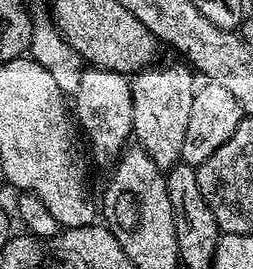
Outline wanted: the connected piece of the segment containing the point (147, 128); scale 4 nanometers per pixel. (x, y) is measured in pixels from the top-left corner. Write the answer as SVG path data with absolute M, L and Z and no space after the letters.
M179 63L148 66L134 73L131 80L131 94L134 98L134 139L138 147L142 148L145 154L149 154L151 161L164 170L174 168L183 159L185 129L189 127L189 113L197 87L196 73L186 63Z

